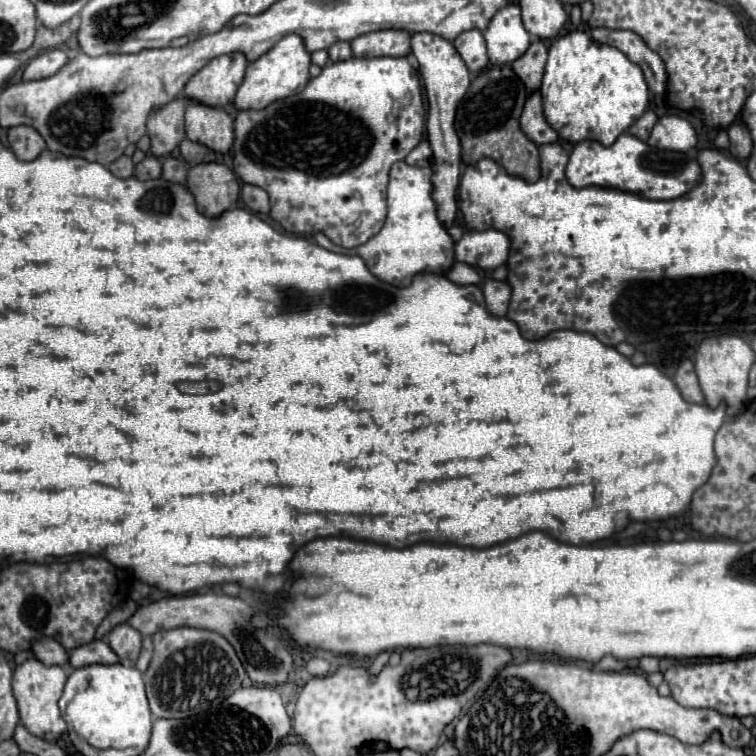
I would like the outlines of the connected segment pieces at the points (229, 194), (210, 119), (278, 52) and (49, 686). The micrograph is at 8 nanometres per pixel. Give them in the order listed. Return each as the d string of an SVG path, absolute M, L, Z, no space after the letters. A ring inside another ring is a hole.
M221 163L193 165L187 175L187 187L195 195L199 213L209 219L217 219L233 209L241 191L235 173Z
M195 101L187 103L185 131L191 141L201 143L215 153L229 153L235 141L231 115L223 109L207 107Z
M287 35L283 37L271 51L261 55L257 61L247 65L245 79L239 85L233 105L235 109L265 109L277 99L291 97L293 93L301 93L301 89L309 81L309 65L311 55L305 51L305 45L299 35Z
M35 657L21 663L13 673L13 695L15 695L17 705L19 705L21 723L33 735L37 735L45 741L55 741L65 733L65 721L63 721L63 717L59 713L59 707L57 707L57 701L63 693L65 681L67 681L67 673L65 673L63 667L59 667L59 665L47 667Z

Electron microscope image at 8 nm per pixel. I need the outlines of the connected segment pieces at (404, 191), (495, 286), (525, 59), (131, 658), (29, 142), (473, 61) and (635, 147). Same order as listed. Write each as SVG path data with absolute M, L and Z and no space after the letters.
M397 161L389 173L387 189L387 221L383 229L371 237L365 245L355 249L343 249L333 245L323 233L315 233L313 241L323 249L341 255L359 255L369 271L391 285L403 285L407 279L419 273L437 273L445 275L453 265L453 239L447 229L437 221L435 203L431 199L431 169L429 167L411 167L405 161Z
M489 279L483 285L483 295L485 295L485 303L491 315L497 317L505 317L507 307L509 307L509 299L511 299L511 289L505 281L493 281Z
M533 41L525 55L521 55L511 67L517 73L517 77L527 87L527 95L535 93L541 87L543 81L543 69L547 61L547 47L543 41Z
M127 623L117 625L109 633L109 647L117 653L123 663L135 663L141 649L141 633L137 633L137 629Z
M27 125L9 129L9 145L11 151L17 155L17 159L21 161L33 161L45 149L43 137L33 127Z
M471 29L471 31L461 33L455 39L455 49L471 73L481 73L483 69L489 67L487 47L485 47L485 39L481 31Z
M621 133L621 137L609 147L599 141L577 143L569 157L567 181L577 189L605 187L635 193L645 199L677 199L701 183L701 165L691 153L663 151L649 147L645 141L629 133Z

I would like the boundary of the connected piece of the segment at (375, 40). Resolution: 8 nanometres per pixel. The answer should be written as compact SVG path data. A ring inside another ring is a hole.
M385 29L359 35L351 41L351 51L355 57L401 57L409 53L411 35L405 31Z

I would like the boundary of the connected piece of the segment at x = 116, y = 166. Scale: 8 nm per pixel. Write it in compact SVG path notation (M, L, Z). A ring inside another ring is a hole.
M121 155L117 161L113 161L113 163L109 165L109 171L111 171L115 177L121 177L121 179L129 179L129 177L133 177L135 165L133 165L133 161L131 161L129 157Z

